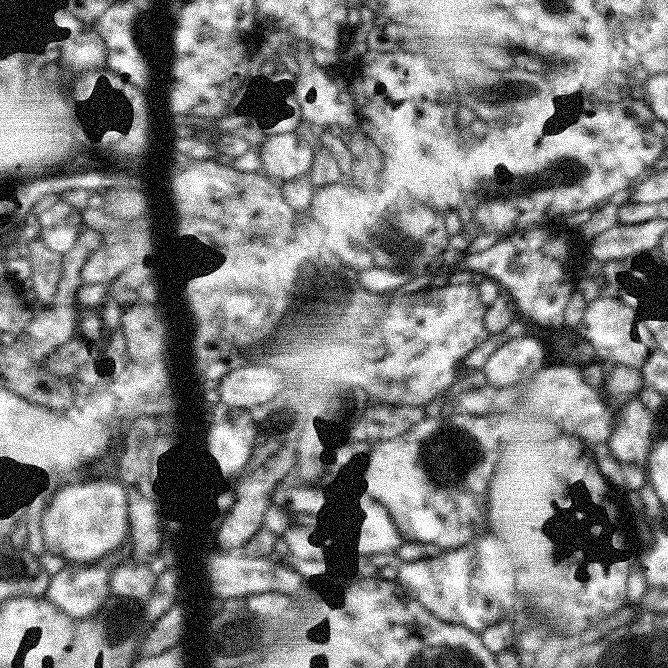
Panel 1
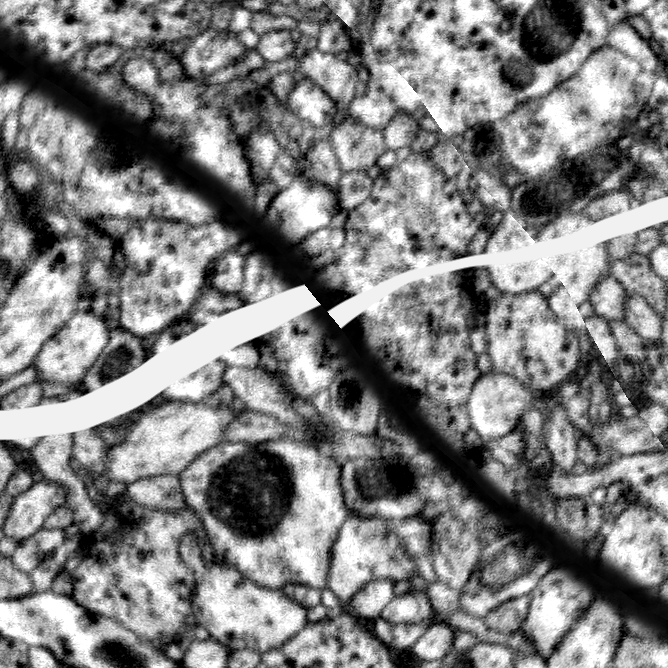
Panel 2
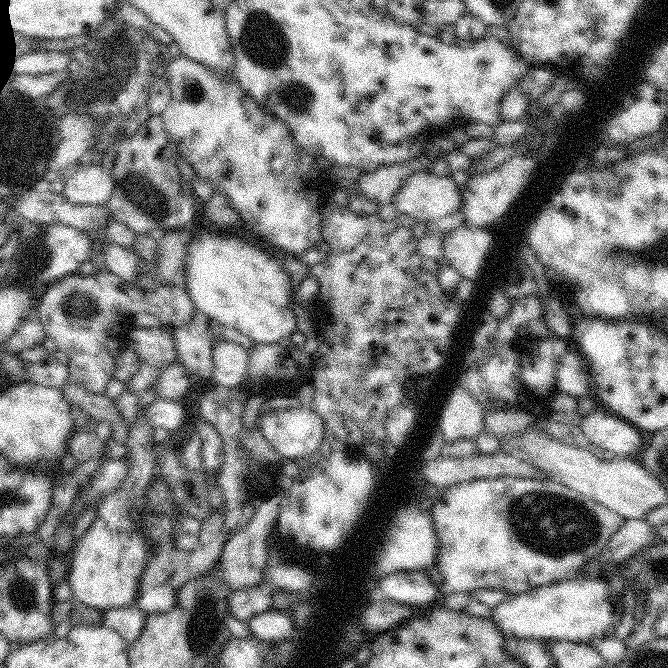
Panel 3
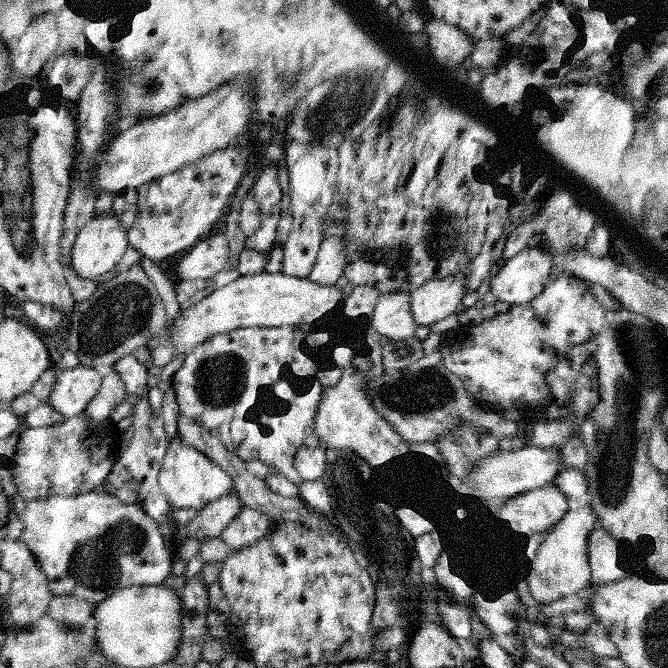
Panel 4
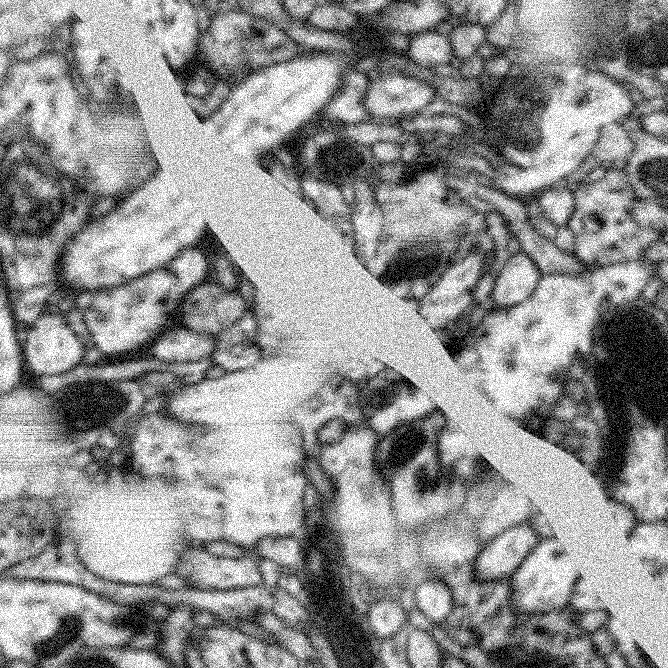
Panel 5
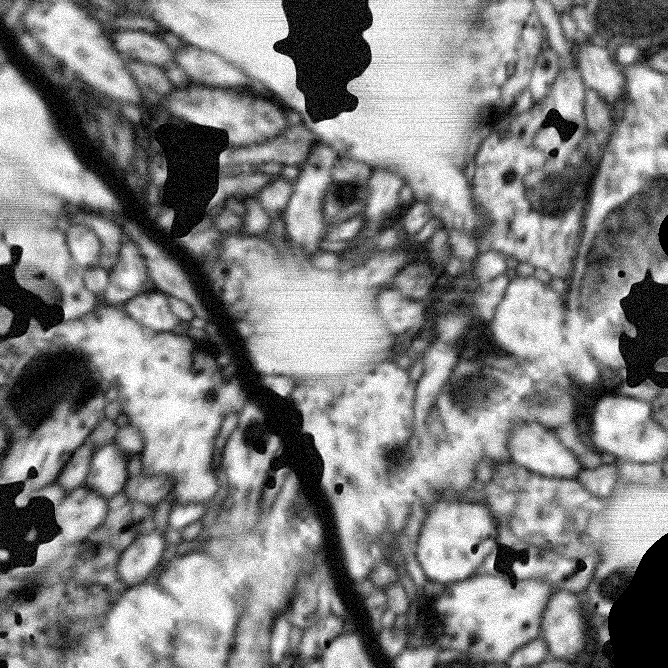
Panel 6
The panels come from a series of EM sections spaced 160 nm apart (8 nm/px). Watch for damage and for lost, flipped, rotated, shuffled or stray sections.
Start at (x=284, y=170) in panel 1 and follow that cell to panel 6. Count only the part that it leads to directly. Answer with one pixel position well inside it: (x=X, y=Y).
(x=206, y=67)

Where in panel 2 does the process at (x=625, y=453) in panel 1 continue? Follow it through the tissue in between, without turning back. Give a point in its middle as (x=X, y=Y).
(x=51, y=454)

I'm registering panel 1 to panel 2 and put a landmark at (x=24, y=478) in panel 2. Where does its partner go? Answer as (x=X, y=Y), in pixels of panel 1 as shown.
(x=661, y=422)

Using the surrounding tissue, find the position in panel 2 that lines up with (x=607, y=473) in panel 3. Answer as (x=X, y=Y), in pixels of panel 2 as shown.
(x=208, y=412)

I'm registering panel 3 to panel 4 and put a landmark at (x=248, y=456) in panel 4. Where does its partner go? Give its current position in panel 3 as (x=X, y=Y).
(x=502, y=582)

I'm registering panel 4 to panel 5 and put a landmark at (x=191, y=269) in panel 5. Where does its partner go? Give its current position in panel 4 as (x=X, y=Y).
(x=250, y=155)

